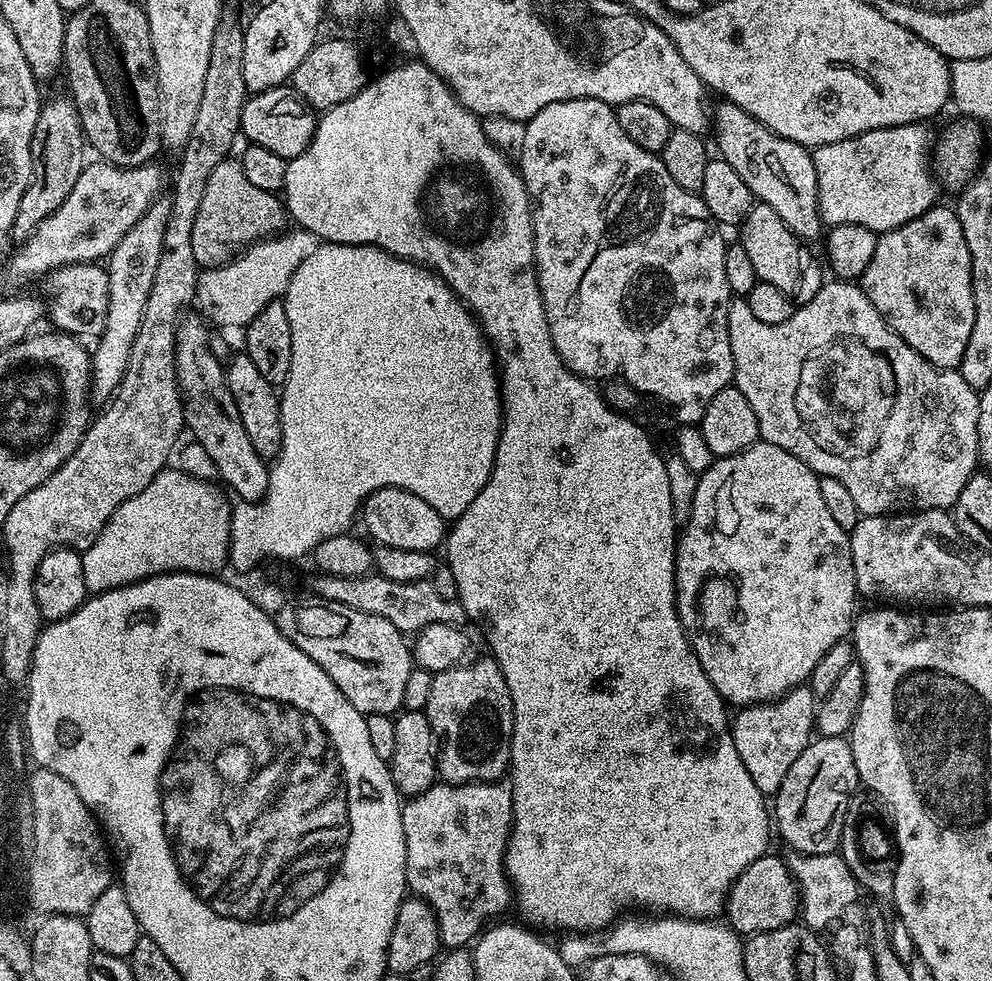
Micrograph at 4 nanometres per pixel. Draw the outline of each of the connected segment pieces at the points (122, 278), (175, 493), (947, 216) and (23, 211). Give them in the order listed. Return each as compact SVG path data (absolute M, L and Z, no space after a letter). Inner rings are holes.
M167 195L157 196L155 202L148 207L146 214L134 222L134 226L114 246L114 250L106 257L108 273L108 313L106 326L95 341L96 349L91 349L92 357L92 391L93 401L107 402L112 399L116 387L122 382L122 374L126 374L126 362L130 362L130 346L134 346L134 338L138 334L138 326L142 322L142 314L146 310L146 298L150 298L150 286L154 286L154 270L158 266L158 254L162 254L162 234L166 234L166 218L170 218L171 199Z
M165 467L164 471L158 473L146 490L134 494L134 498L126 498L126 502L122 502L122 506L110 514L106 526L102 526L102 534L94 538L94 546L82 553L82 578L86 578L89 593L109 592L151 576L160 576L163 572L216 574L223 564L229 563L228 543L233 505L228 504L227 498L214 485L172 467Z
M933 206L918 218L906 222L876 237L874 258L866 266L858 283L866 298L874 302L878 314L922 358L939 368L959 369L962 354L966 354L966 342L970 342L970 330L974 330L974 294L972 293L972 259L962 234L960 220L951 207Z
M66 94L63 95L54 96L50 99L47 97L40 107L38 122L35 123L34 134L31 138L31 178L26 190L24 190L24 194L22 194L22 198L20 198L20 204L18 204L18 210L16 210L16 218L14 218L10 231L11 239L14 238L13 241L15 243L25 241L37 226L41 224L42 219L48 217L50 213L53 213L66 200L70 190L74 188L81 170L86 166L86 159L84 160L86 141L80 124L80 115L71 97Z

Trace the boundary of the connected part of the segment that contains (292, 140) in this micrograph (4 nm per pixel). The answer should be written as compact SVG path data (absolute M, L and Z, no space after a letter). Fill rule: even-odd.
M288 86L249 95L240 115L240 132L248 144L257 144L266 150L274 150L274 154L287 161L293 160L306 150L306 146L310 146L317 127L317 113Z

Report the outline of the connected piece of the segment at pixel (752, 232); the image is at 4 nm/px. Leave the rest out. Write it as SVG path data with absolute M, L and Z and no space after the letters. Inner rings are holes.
M756 202L753 203L750 214L744 219L739 229L739 243L746 246L746 254L754 266L754 274L757 280L770 282L770 286L778 286L782 294L786 294L797 305L810 302L814 294L826 283L826 272L816 261L816 256L811 252L807 243L801 242L796 235L770 210L770 206ZM824 272L825 276L824 276Z

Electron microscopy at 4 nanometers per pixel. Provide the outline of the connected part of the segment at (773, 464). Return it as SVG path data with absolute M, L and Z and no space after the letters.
M757 442L751 444L746 450L742 450L738 454L730 454L729 456L721 456L711 461L713 464L709 466L705 472L699 473L700 481L698 482L698 490L694 490L694 506L687 524L683 525L682 531L678 536L676 546L676 609L680 615L680 621L684 627L684 633L688 635L688 643L692 646L692 653L698 658L698 662L702 666L702 670L706 670L706 674L710 678L710 682L714 686L714 690L718 690L718 694L723 698L725 705L747 706L750 704L766 704L770 700L778 700L790 690L801 687L811 677L814 666L818 666L818 662L822 659L822 654L826 654L826 650L830 650L830 646L834 646L839 640L845 639L852 631L852 625L858 615L858 607L856 608L856 600L858 601L858 593L856 591L856 579L854 578L854 566L852 565L852 551L850 550L850 535L842 530L842 526L838 526L838 522L834 522L834 518L830 514L830 509L826 507L826 502L822 498L822 486L820 485L820 477L816 475L814 470L810 470L810 466L806 466L806 462L802 462L798 458L794 458L794 454L790 454L786 450L782 450L782 446L774 446Z

